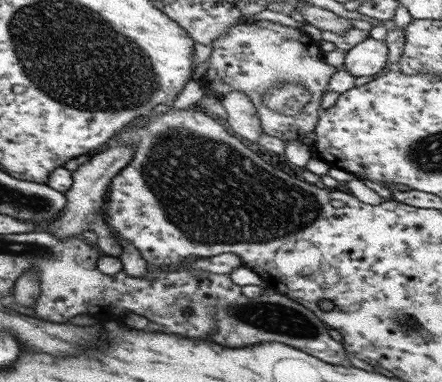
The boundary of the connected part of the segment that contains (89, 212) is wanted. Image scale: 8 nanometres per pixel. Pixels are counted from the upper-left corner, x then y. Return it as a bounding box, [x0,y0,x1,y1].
[42,142,134,257]

